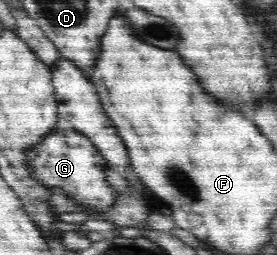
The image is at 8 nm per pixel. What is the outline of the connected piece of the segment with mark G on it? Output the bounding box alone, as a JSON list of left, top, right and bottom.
[29,129,119,218]

